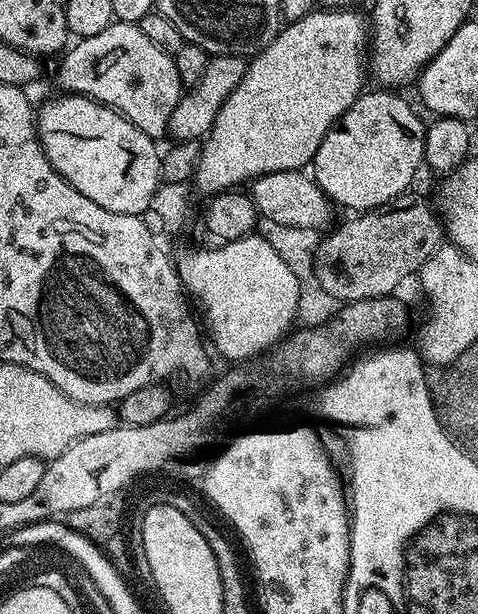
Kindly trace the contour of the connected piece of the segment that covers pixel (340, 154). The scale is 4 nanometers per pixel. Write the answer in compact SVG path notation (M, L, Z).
M376 88L370 92L363 92L355 100L355 104L351 104L351 108L347 112L343 112L343 116L333 124L327 132L327 136L323 136L323 144L319 144L319 152L315 152L311 163L311 177L317 183L319 189L325 193L325 197L329 199L330 203L341 206L346 206L347 209L353 210L349 212L364 212L367 210L374 210L377 206L382 206L388 202L393 201L395 198L402 197L406 193L405 190L413 182L413 177L417 174L417 169L422 169L425 161L425 128L426 123L421 122L419 115L413 111L413 106L405 98L400 98L400 93L394 92L389 88Z

